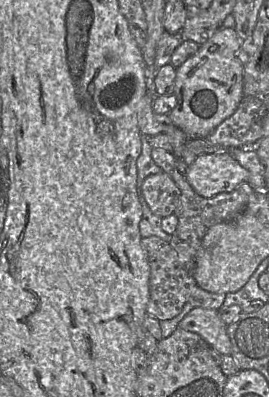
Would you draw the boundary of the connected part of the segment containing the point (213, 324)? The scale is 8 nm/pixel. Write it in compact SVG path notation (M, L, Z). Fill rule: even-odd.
M195 307L178 327L197 333L221 355L231 355L232 344L227 333L227 326L218 310Z

